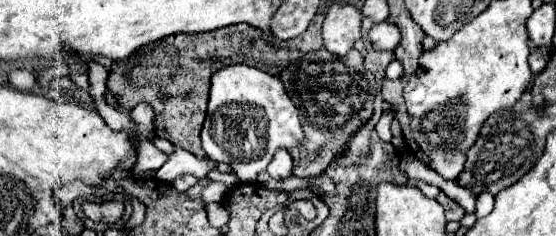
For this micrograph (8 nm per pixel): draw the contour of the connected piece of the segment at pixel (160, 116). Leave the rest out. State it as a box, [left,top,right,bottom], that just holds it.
[107,24,287,158]

